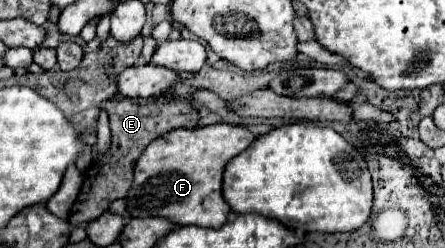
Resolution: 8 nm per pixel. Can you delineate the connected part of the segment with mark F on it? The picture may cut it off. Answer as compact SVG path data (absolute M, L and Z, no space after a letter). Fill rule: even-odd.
M211 124L199 128L179 128L159 140L153 140L139 156L135 164L135 178L131 192L127 192L125 204L131 218L149 218L159 216L171 220L175 226L203 226L203 228L221 228L229 218L229 204L223 200L221 182L223 182L223 168L225 164L235 158L239 152L249 148L257 136L251 134L247 128L233 126L233 124Z

